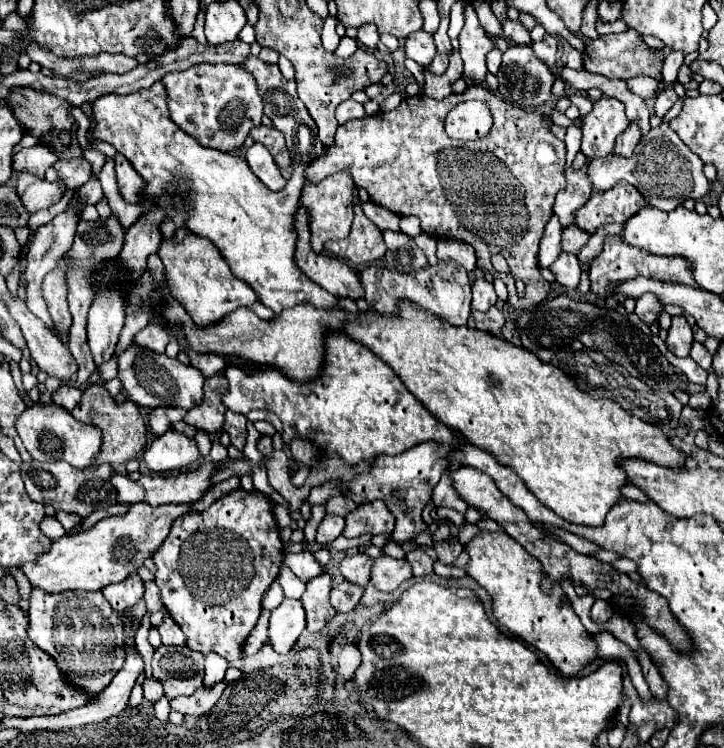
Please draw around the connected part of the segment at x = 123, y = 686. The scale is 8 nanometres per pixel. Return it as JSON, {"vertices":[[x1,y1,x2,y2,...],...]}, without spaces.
{"vertices":[[125,638,125,652,127,652,127,660,125,660,123,668,115,674,111,684,97,696,97,702,81,706,77,710,63,712,61,718,57,718,63,722,65,728,97,724,97,722,103,722,103,720,127,710,131,690,133,690,139,674,145,672,145,662,131,638]]}

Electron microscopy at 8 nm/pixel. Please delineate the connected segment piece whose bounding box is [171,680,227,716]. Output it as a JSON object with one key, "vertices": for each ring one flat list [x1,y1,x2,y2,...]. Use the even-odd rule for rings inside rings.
{"vertices":[[221,680,213,686,203,686,203,688,197,688,197,692,193,692,191,696,179,696,179,698,173,698,171,700,171,708,181,712,181,714,193,714,193,716,201,716,205,712,209,712,217,700,221,698,223,690,227,688,227,682]]}

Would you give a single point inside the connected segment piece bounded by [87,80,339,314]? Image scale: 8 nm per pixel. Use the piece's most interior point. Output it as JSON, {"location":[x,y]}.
{"location":[215,194]}

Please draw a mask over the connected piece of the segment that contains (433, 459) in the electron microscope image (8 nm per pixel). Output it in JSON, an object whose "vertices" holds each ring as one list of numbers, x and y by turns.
{"vertices":[[423,442,397,456,377,456,369,474,357,476,351,482,343,482,343,492,357,504,369,502,369,500,383,500,389,512,397,520,395,530,393,530,393,540,397,544,411,542,419,534,429,532,429,526,423,522,421,512,431,500,431,492,435,484,439,482,443,470,449,466,449,462,445,462,447,452,449,452,449,446,439,446,435,442]]}

